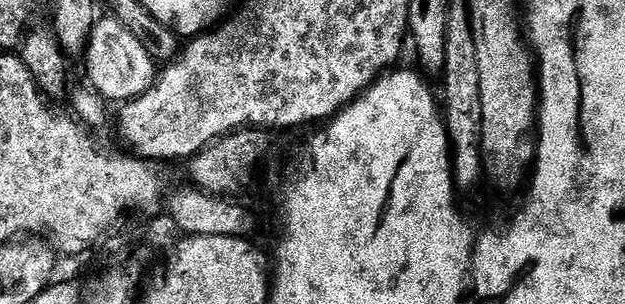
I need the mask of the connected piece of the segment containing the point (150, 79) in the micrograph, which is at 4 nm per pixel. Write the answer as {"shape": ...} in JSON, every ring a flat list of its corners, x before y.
{"shape":[[101,17,88,41,86,59,88,58,88,78,91,89,112,104,131,102,142,96,156,83,158,63,152,59,141,41,127,30,116,17]]}

